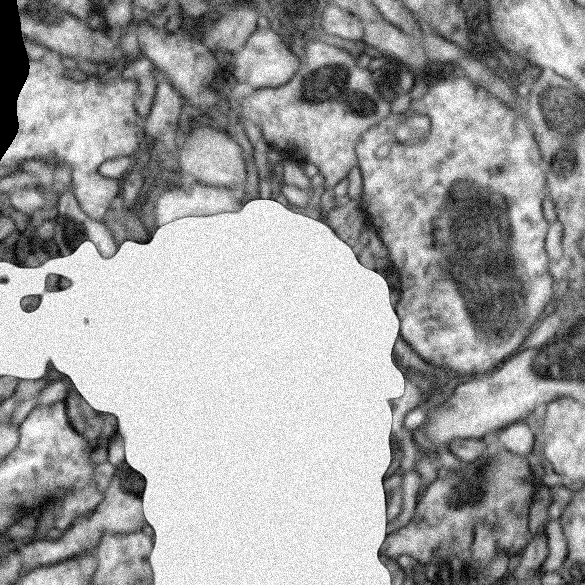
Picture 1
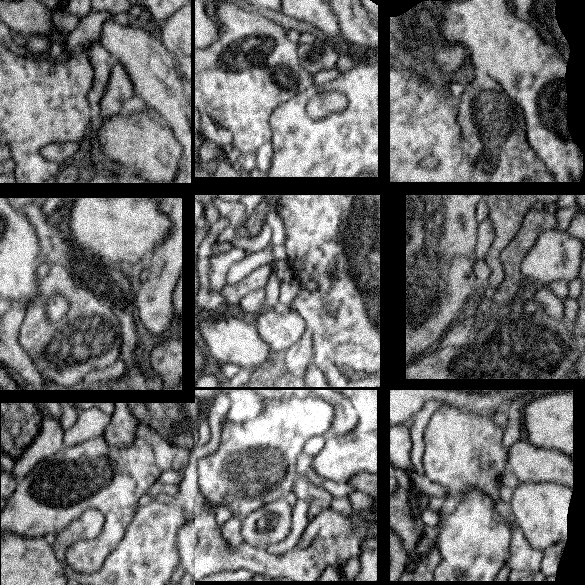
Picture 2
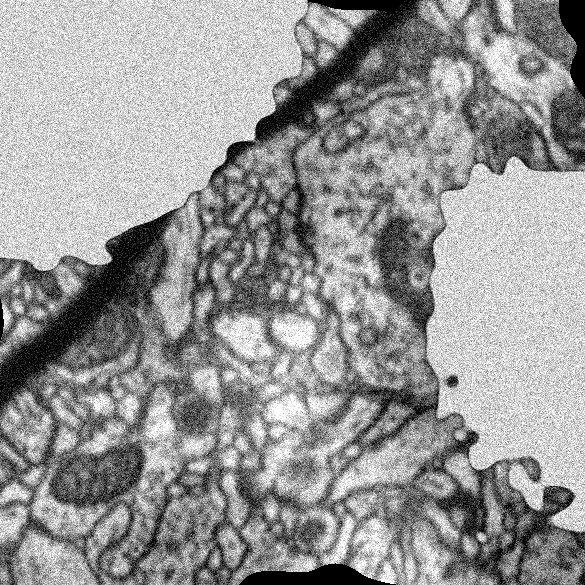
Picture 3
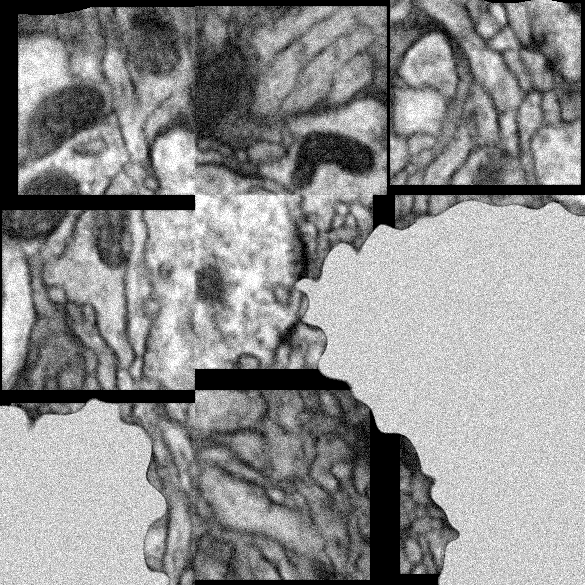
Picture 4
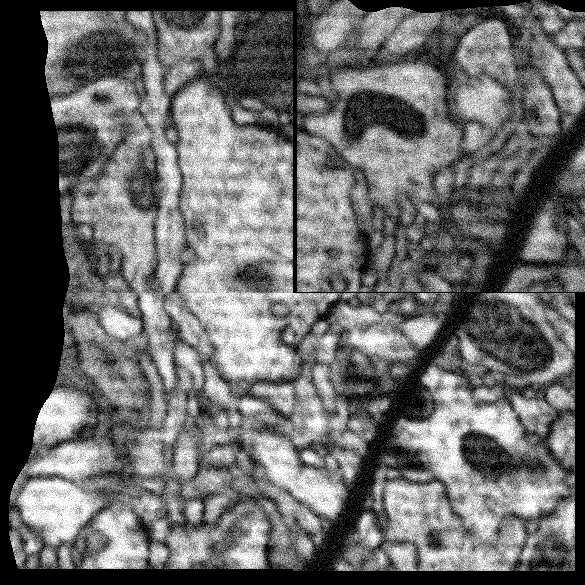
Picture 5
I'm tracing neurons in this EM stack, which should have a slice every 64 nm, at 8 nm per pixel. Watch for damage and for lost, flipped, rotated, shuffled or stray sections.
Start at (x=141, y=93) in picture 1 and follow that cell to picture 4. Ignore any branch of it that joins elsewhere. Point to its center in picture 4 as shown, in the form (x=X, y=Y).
(x=509, y=143)

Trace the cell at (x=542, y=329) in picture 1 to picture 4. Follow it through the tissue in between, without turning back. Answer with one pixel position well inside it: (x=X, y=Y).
(x=175, y=439)

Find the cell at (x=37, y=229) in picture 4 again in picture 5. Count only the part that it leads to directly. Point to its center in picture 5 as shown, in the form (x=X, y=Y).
(x=71, y=135)

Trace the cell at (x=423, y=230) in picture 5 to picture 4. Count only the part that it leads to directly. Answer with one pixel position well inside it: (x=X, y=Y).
(x=343, y=235)

